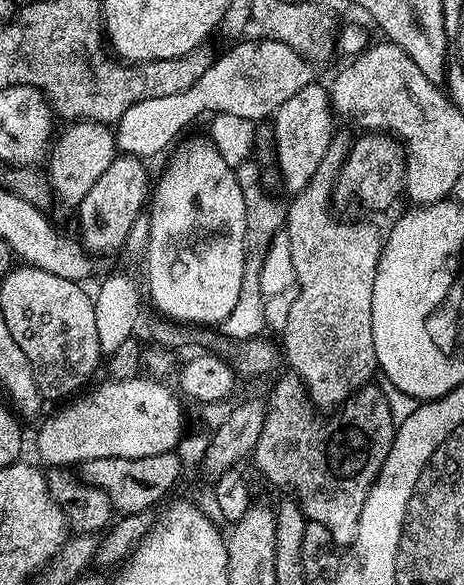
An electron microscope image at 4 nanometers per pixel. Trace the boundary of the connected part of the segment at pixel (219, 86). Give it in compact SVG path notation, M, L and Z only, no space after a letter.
M245 38L239 41L236 41L232 46L233 48L229 49L227 52L223 53L220 57L219 55L211 62L209 68L205 70L203 76L200 80L197 80L193 84L192 88L187 88L184 92L177 92L176 95L170 96L157 96L156 99L141 100L140 103L133 104L132 107L125 112L124 116L121 116L118 121L115 123L113 133L115 135L115 144L116 149L122 154L129 154L135 157L142 158L144 160L150 159L149 156L153 156L161 151L163 151L168 145L168 148L181 136L179 135L193 120L197 119L199 116L203 115L205 112L208 114L229 114L231 116L238 116L243 119L249 119L254 122L259 122L261 118L272 117L276 110L279 110L281 104L289 100L290 96L295 96L301 88L305 88L309 85L312 85L314 81L313 70L315 70L314 65L310 63L307 59L294 52L293 49L289 48L288 45L281 44L280 41L273 41L268 38L256 38L257 40L249 40L250 38Z

